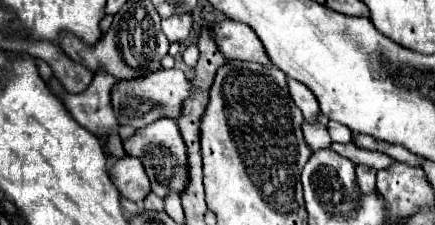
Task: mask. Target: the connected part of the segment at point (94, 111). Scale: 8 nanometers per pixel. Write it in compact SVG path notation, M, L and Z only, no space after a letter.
M98 72L98 76L94 76L92 84L88 86L88 90L80 94L66 92L56 78L50 78L46 84L64 102L72 118L94 136L102 138L120 128L110 102L110 94L116 80L110 80L110 76L106 76L104 72Z

